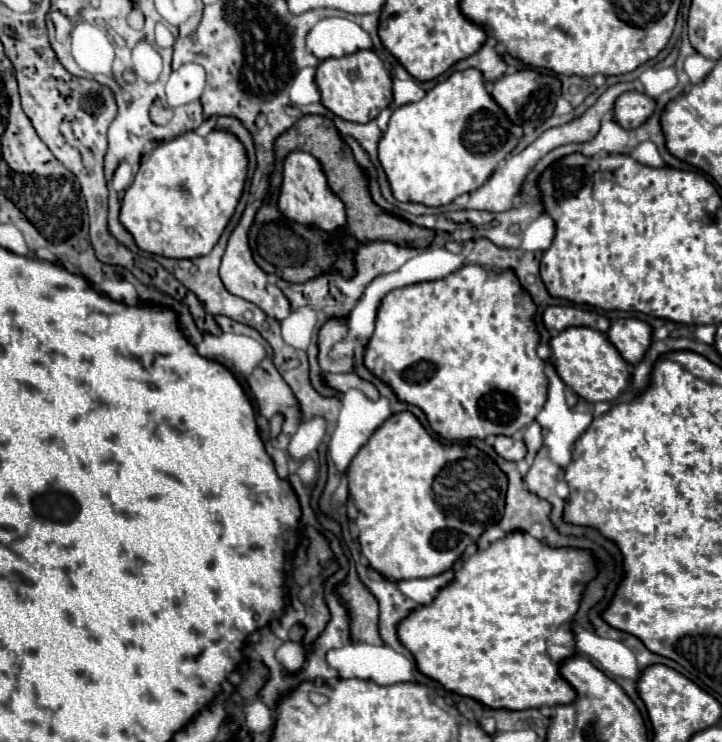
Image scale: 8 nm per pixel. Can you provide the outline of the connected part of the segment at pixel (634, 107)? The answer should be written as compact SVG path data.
M626 91L616 99L616 121L624 129L638 129L654 113L656 101L638 91Z

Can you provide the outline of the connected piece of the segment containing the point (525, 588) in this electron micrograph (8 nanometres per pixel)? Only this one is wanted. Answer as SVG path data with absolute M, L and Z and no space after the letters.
M512 531L508 533L504 539L494 541L490 547L476 551L472 557L468 557L462 565L462 569L458 569L454 573L454 581L444 587L436 599L430 605L422 605L418 609L414 609L400 625L398 625L398 637L400 641L406 645L406 649L414 655L418 669L436 679L438 683L442 683L448 691L454 691L458 695L466 695L466 697L474 697L478 701L482 701L488 707L494 709L512 709L512 711L520 711L520 709L530 709L530 707L546 707L546 705L568 705L576 699L576 691L574 687L570 687L570 683L566 683L566 679L562 679L560 675L560 667L566 659L574 657L576 651L576 639L572 633L572 623L576 617L576 611L580 607L582 595L588 587L588 583L598 575L598 567L594 561L594 555L586 549L576 549L576 547L548 547L544 541L534 539L532 535L524 533L524 531Z

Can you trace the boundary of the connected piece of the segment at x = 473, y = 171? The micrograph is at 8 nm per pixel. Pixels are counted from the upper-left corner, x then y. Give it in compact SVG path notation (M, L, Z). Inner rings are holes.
M464 69L464 71L452 73L446 81L438 83L438 85L436 85L434 89L430 89L420 101L416 101L416 103L406 103L406 105L398 107L398 109L392 113L390 123L388 123L388 129L386 129L384 137L382 137L380 143L378 143L378 157L380 157L380 163L382 163L384 171L386 171L386 177L388 177L388 181L390 181L392 193L394 193L394 197L396 197L398 201L414 201L414 203L424 203L424 205L440 207L440 205L452 203L458 195L462 195L462 193L472 193L472 191L476 191L480 185L484 185L484 181L486 181L486 179L492 175L492 171L496 169L498 161L506 159L506 157L512 153L512 149L518 145L520 137L522 137L522 127L518 127L516 123L510 123L510 119L506 119L506 113L502 111L502 107L498 107L498 103L494 103L492 95L486 91L486 83L484 83L484 79L482 79L482 73L480 73L478 69Z

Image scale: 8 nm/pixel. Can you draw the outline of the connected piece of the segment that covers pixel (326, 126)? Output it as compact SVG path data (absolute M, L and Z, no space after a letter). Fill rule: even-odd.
M304 115L300 121L296 121L296 125L292 129L288 129L284 135L280 135L276 139L276 155L278 153L290 153L290 151L306 151L312 153L314 157L320 159L324 173L328 177L328 183L332 187L332 191L346 203L346 215L348 215L348 229L350 235L354 239L358 239L360 243L368 243L368 241L392 241L396 245L414 245L414 247L430 247L434 233L424 233L426 229L416 227L396 215L386 213L382 207L378 207L372 201L372 195L368 191L368 179L366 173L360 169L360 165L356 163L350 147L344 143L344 139L340 137L338 129L334 127L334 123L328 117L322 115Z

